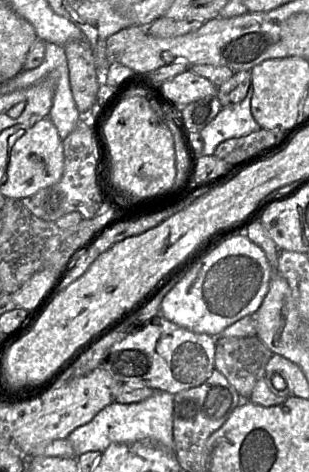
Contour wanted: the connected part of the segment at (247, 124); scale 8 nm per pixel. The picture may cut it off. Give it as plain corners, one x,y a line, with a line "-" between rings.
250,86
241,103
233,107
222,107
217,116
199,131
204,141
201,155
213,155
221,142
247,136
261,129
251,112
252,96
253,87

